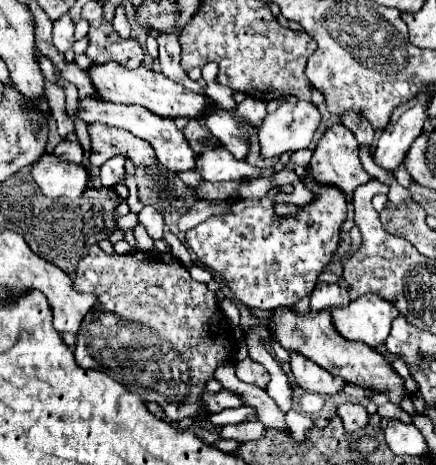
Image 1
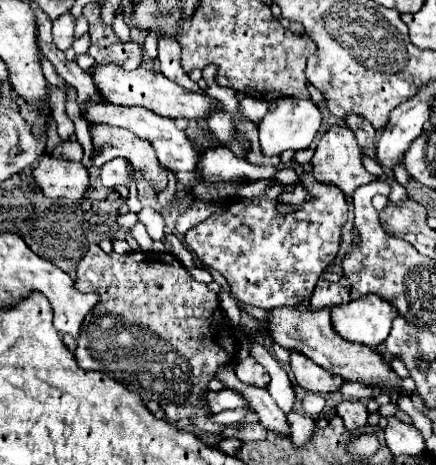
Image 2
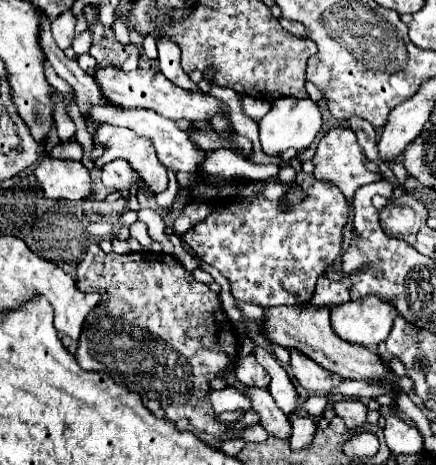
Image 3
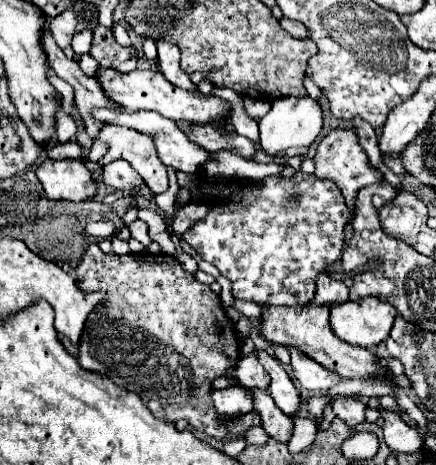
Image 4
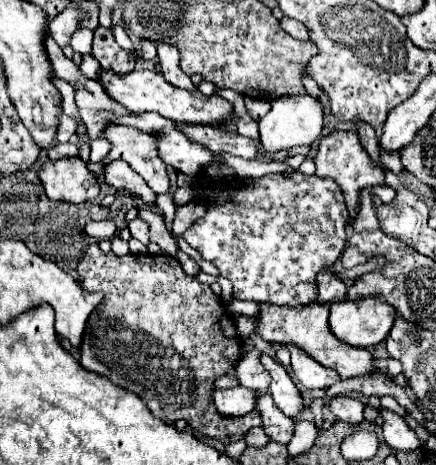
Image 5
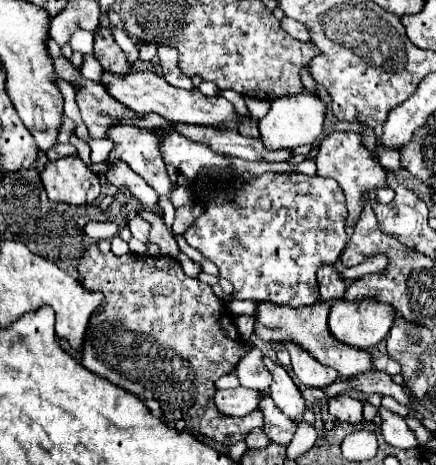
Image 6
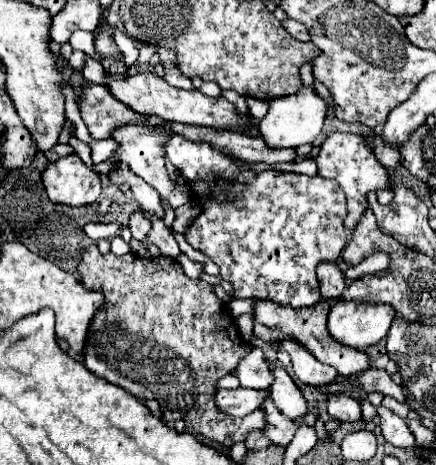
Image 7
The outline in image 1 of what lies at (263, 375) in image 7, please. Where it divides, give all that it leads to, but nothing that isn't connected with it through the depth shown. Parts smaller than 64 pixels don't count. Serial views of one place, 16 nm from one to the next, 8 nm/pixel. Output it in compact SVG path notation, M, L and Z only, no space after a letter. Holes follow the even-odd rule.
M244 358L240 362L236 362L236 376L242 380L242 382L248 382L248 384L256 384L260 388L264 388L270 380L268 372L264 370L262 364L258 364L256 360L252 358Z

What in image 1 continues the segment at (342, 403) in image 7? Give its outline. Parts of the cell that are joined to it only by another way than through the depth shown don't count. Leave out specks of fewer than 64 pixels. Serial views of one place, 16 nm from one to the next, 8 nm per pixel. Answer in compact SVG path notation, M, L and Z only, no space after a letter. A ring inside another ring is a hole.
M346 402L346 404L338 406L338 416L342 418L346 432L356 432L360 428L366 428L368 418L370 418L366 408L358 402Z

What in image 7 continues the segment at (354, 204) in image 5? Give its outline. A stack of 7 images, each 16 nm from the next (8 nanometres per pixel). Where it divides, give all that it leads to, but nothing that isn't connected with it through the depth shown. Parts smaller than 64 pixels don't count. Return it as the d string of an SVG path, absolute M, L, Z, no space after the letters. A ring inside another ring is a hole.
M334 132L332 136L328 136L320 146L316 164L318 164L318 176L336 180L346 194L346 202L348 202L348 216L344 220L346 228L354 228L354 224L360 220L366 208L366 194L370 190L388 188L388 170L374 158L372 150L368 150L368 146L362 142L362 136L358 134Z

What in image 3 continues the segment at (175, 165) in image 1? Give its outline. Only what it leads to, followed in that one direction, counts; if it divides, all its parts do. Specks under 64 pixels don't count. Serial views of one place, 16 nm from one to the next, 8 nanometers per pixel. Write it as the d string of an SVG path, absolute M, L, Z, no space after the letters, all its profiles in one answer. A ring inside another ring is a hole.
M104 104L104 106L92 106L90 112L88 112L88 118L98 122L98 124L112 124L112 126L124 126L124 128L130 128L134 130L138 136L144 136L148 140L152 140L154 148L156 148L156 154L158 154L158 160L174 170L174 172L196 172L198 170L198 164L204 160L204 150L200 150L196 144L190 142L190 138L186 136L184 130L180 130L176 126L174 120L168 120L152 110L146 110L146 108L124 108L124 106L114 106L114 104Z

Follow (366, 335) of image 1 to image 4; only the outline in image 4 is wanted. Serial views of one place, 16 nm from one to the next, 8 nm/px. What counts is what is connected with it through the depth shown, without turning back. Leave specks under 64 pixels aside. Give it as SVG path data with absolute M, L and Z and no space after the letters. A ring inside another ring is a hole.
M376 296L360 298L358 302L336 304L330 308L330 326L340 340L374 350L388 338L394 318L398 316L392 304Z

